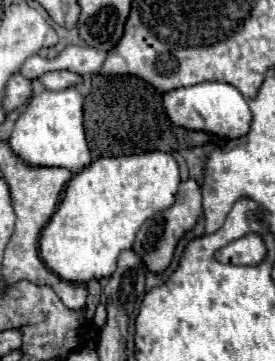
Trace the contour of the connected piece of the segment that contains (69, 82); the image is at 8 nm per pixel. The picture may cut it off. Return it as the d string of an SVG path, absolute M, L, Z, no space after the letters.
M56 70L56 72L46 72L38 78L46 90L62 90L68 86L74 86L80 82L80 76L74 72L66 72L66 70Z

